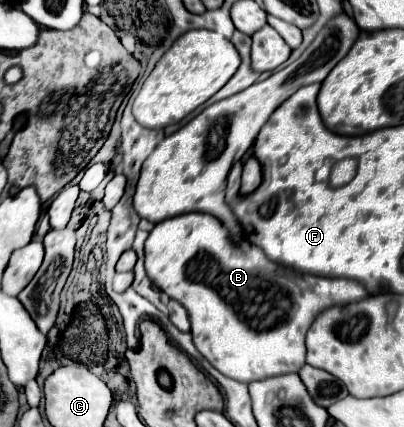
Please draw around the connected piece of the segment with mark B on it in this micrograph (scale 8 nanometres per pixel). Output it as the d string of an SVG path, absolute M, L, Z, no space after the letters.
M201 212L181 214L155 224L145 240L145 270L159 290L173 300L183 302L189 310L193 342L211 366L221 374L247 384L253 380L299 372L299 368L305 366L305 334L315 320L315 314L327 306L351 304L367 298L367 288L361 282L301 274L267 260L255 244L239 242L239 246L235 246L227 228L215 216Z

